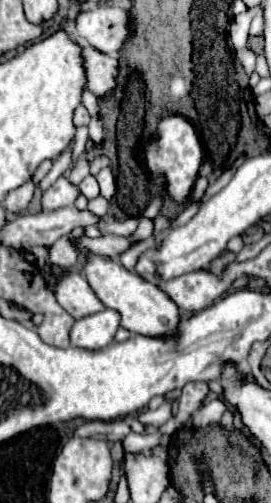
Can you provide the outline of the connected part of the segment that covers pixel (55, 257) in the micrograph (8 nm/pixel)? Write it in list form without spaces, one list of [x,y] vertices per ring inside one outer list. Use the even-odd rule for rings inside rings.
[[[74,229],[72,233],[68,233],[66,237],[58,239],[52,247],[50,247],[50,263],[60,267],[60,269],[70,269],[72,265],[76,265],[76,259],[78,259],[78,253],[74,249],[74,245],[70,241],[74,241],[76,237],[84,235],[82,229]]]

